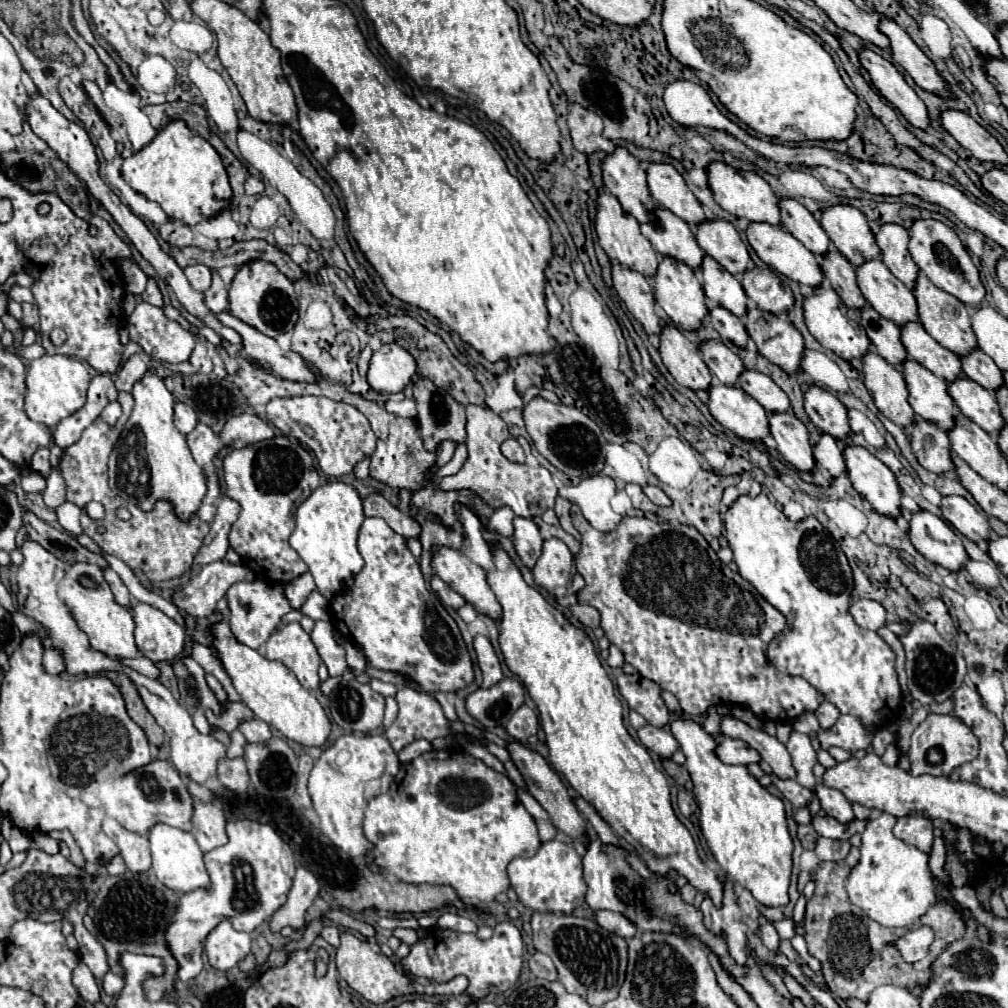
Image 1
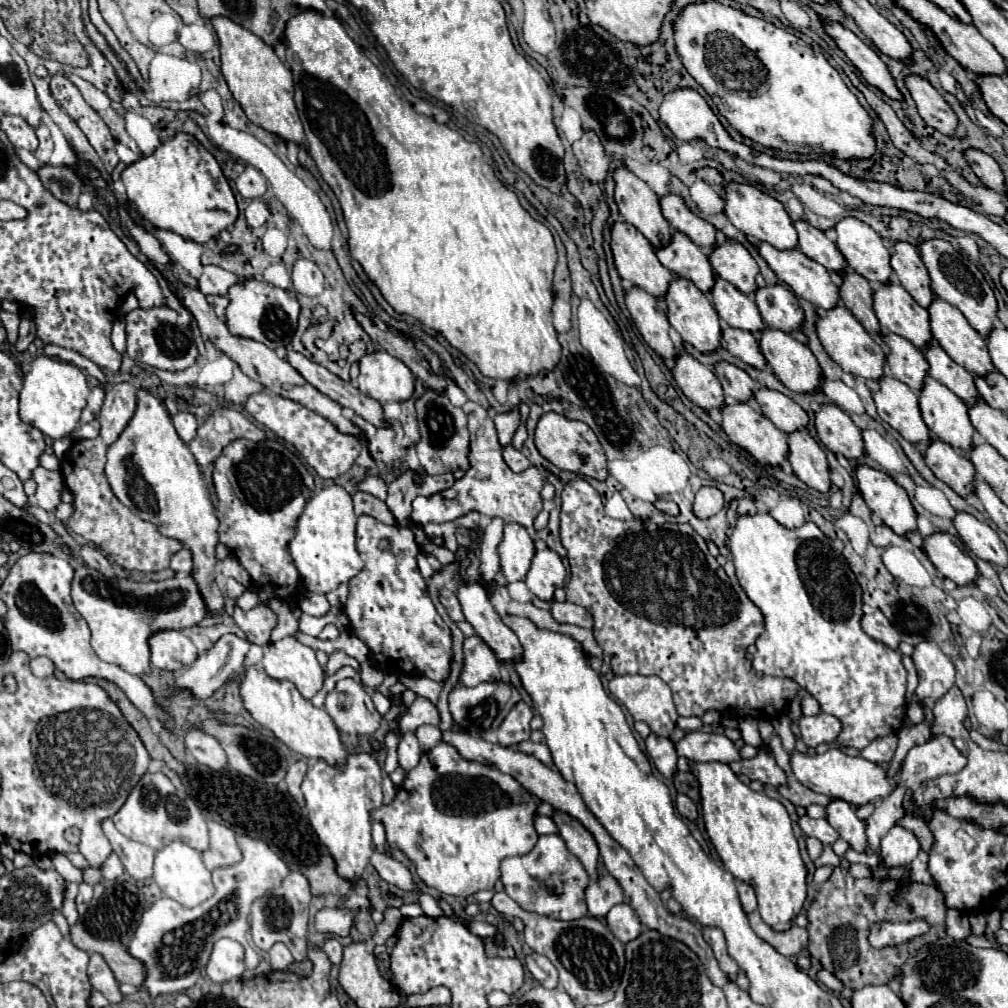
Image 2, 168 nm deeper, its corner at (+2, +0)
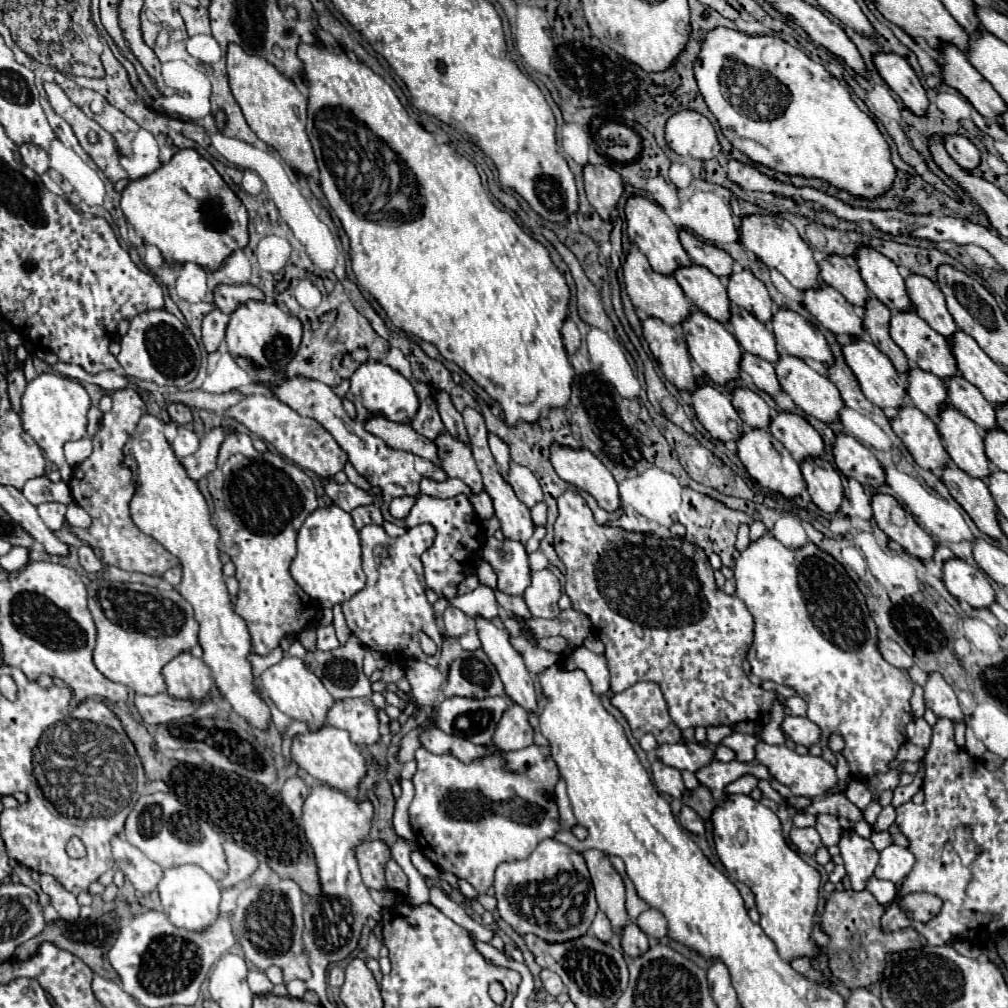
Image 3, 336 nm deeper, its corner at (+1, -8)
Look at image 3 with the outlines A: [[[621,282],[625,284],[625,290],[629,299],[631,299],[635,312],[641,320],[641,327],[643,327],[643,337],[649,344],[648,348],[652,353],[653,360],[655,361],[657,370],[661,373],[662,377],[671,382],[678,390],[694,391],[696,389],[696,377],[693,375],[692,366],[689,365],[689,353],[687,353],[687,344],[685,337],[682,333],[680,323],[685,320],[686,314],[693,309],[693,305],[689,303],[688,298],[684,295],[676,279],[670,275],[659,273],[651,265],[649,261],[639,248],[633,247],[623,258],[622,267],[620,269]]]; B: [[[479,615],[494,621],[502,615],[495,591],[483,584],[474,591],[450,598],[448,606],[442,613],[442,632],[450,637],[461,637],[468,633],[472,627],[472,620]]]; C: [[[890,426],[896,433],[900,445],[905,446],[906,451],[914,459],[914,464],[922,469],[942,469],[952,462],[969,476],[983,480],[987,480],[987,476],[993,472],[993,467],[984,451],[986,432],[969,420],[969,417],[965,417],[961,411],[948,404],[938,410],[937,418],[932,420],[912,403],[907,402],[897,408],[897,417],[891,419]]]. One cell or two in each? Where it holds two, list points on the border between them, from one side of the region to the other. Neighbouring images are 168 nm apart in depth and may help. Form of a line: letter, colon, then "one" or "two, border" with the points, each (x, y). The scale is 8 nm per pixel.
A: two, border (641, 320), (646, 316), (656, 316), (668, 324), (679, 324)
B: two, border (448, 605), (451, 604), (458, 607), (472, 619)
C: two, border (935, 420), (937, 434), (950, 461)

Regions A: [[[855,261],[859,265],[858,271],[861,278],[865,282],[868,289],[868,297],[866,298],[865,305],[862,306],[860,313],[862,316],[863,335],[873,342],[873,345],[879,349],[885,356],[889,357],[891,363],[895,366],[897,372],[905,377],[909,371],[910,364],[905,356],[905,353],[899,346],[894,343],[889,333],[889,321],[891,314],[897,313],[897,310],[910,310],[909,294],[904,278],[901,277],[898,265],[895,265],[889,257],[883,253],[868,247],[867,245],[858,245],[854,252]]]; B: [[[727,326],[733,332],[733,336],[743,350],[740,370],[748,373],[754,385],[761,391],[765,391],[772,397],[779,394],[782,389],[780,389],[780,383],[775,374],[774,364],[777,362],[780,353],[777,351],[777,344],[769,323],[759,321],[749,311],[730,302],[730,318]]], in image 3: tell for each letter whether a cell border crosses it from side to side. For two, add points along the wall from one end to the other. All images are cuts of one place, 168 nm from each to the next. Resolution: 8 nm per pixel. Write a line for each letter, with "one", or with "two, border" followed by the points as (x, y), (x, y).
A: two, border (869, 293), (874, 295), (892, 313)
B: two, border (743, 351), (756, 354), (773, 364)

